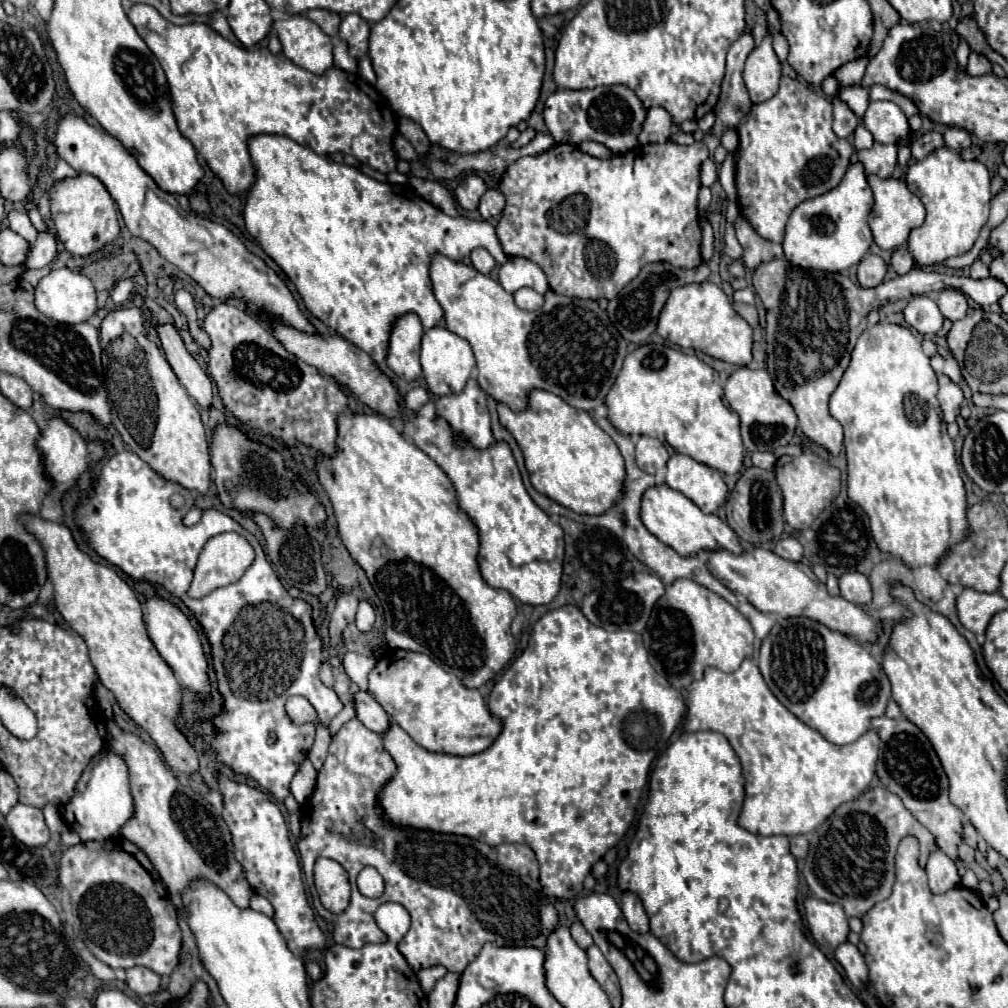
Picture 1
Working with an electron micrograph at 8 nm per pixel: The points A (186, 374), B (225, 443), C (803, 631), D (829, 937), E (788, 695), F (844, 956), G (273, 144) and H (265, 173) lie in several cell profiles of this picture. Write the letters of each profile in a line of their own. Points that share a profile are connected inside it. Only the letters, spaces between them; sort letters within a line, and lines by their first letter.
A
B
C E
D
F
G H

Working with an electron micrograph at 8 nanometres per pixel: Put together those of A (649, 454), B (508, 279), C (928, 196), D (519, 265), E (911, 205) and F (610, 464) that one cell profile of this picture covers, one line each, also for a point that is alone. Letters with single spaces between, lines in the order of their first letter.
A
B D
C
E
F

